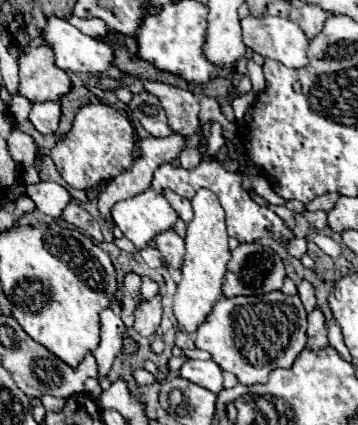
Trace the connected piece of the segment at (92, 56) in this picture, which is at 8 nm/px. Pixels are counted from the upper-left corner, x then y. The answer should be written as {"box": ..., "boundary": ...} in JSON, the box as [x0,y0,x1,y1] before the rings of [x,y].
{"box":[42,18,114,74],"boundary":[[[48,18],[42,38],[54,48],[56,64],[68,72],[98,74],[114,64],[114,50],[110,44],[82,34],[68,20]]]}

